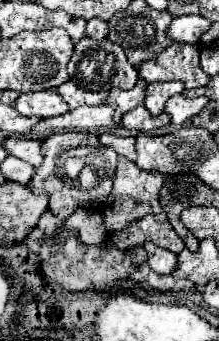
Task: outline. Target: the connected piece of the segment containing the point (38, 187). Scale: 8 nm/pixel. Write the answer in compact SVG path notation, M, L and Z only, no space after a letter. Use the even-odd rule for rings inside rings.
M93 132L53 134L43 140L43 164L35 168L29 188L35 194L49 194L49 208L59 220L65 220L79 206L97 208L107 200L113 188L117 158L115 150L105 148Z

